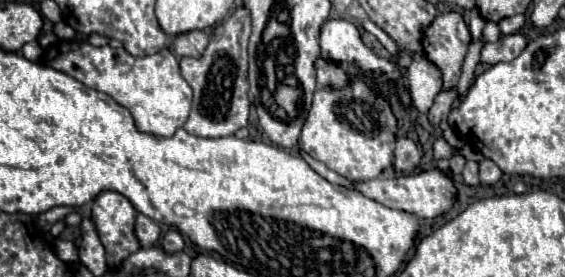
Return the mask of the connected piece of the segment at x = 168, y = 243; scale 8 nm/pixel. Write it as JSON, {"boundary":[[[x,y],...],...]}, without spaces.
{"boundary":[[[170,230],[168,234],[164,234],[164,236],[162,236],[162,248],[164,248],[166,252],[180,252],[180,250],[184,248],[184,240],[182,240],[180,232]]]}

